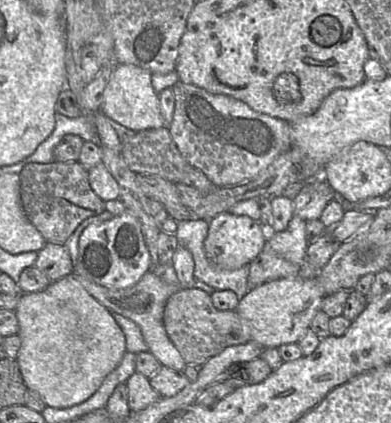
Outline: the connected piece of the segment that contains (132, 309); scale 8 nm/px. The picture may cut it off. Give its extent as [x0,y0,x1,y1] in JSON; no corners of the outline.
[75,270,185,369]

